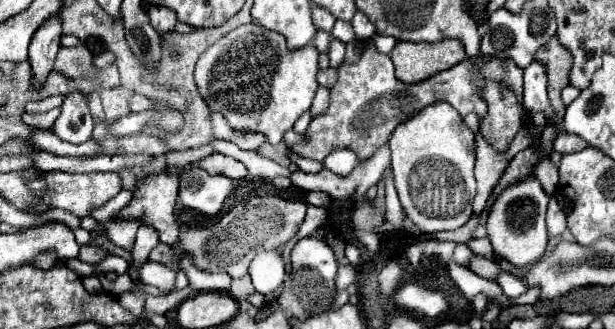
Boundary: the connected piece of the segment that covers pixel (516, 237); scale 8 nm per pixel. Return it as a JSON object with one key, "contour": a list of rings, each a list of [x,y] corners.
{"contour":[[[530,175],[528,179],[504,189],[502,195],[492,205],[488,223],[486,223],[488,239],[494,247],[494,251],[500,257],[504,257],[506,261],[510,261],[514,267],[526,267],[544,257],[546,243],[548,243],[546,223],[544,223],[546,205],[548,205],[548,195],[540,189],[536,175]]]}

